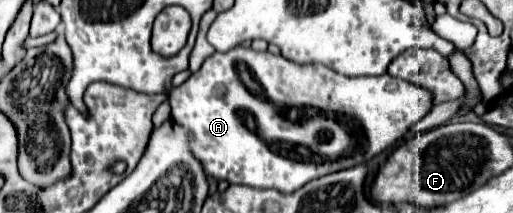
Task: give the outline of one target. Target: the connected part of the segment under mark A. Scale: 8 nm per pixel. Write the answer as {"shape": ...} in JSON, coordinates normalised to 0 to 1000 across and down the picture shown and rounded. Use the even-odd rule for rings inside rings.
{"shape":[[[456,216],[444,244],[417,244],[409,272],[402,272],[402,291],[394,300],[394,319],[386,338],[378,338],[355,404],[339,413],[327,451],[327,479],[335,498],[335,563],[366,610],[370,638],[370,695],[378,714],[378,742],[390,751],[402,826],[433,854],[441,845],[444,864],[472,864],[472,873],[487,873],[487,883],[534,883],[550,911],[565,911],[581,883],[589,883],[593,864],[600,864],[600,845],[616,845],[628,836],[635,817],[647,808],[663,808],[674,789],[690,789],[698,770],[721,761],[729,732],[737,732],[741,714],[756,704],[768,667],[776,667],[819,554],[827,554],[842,498],[846,498],[846,441],[834,413],[799,394],[784,366],[768,366],[760,347],[745,347],[745,357],[698,357],[698,366],[678,366],[667,357],[659,338],[651,338],[639,310],[628,300],[581,300],[581,291],[565,291],[561,272],[554,272],[550,254],[530,254],[522,235],[503,244],[491,216]]]}

